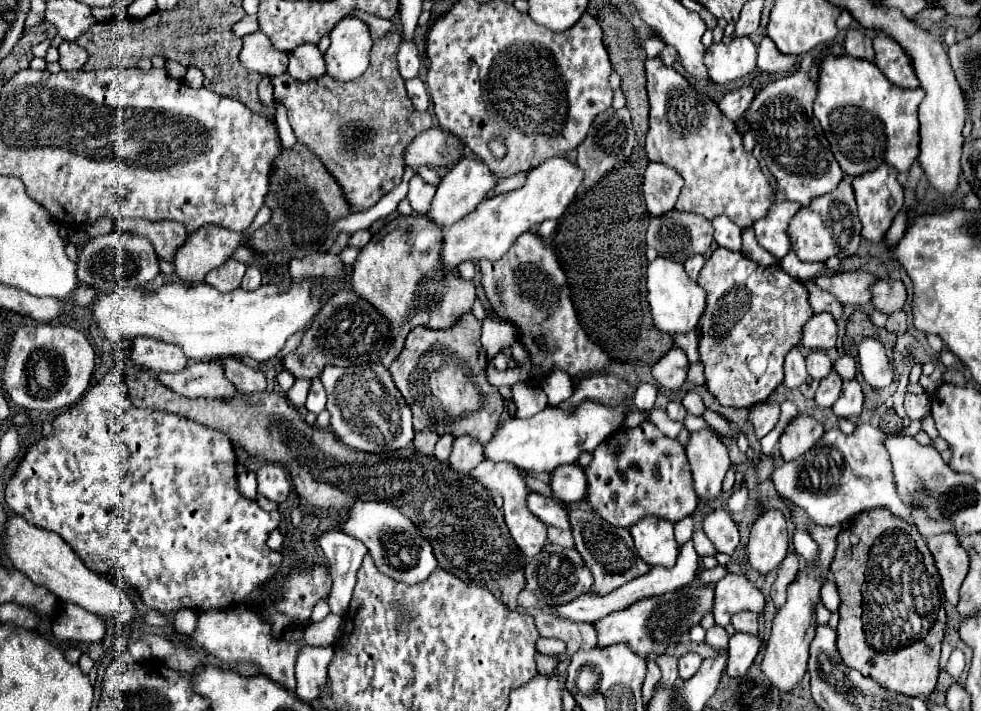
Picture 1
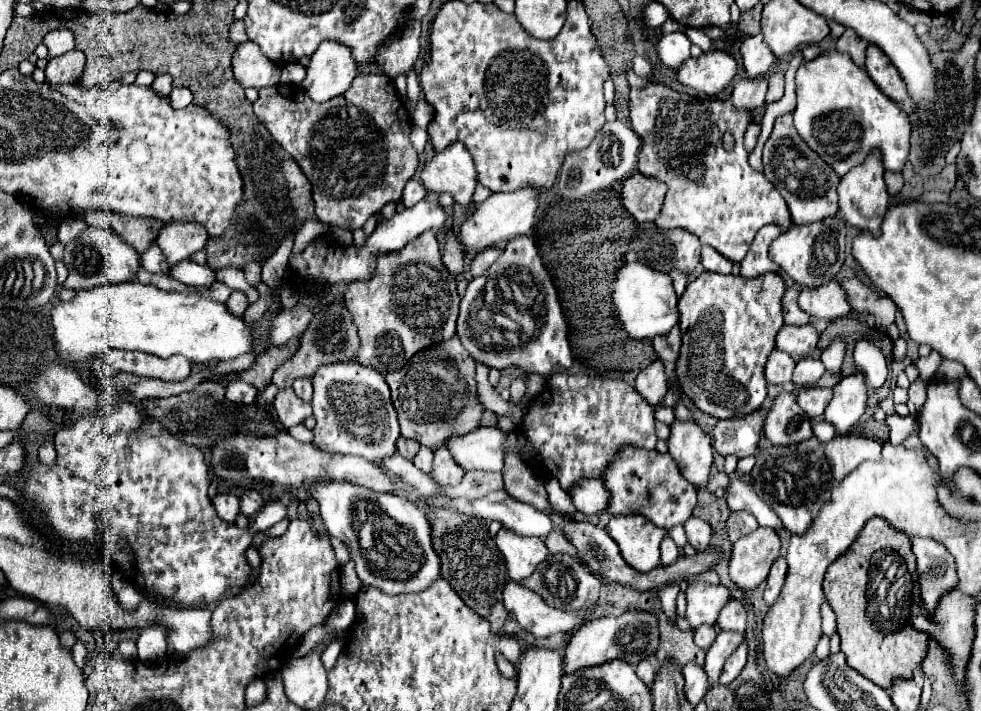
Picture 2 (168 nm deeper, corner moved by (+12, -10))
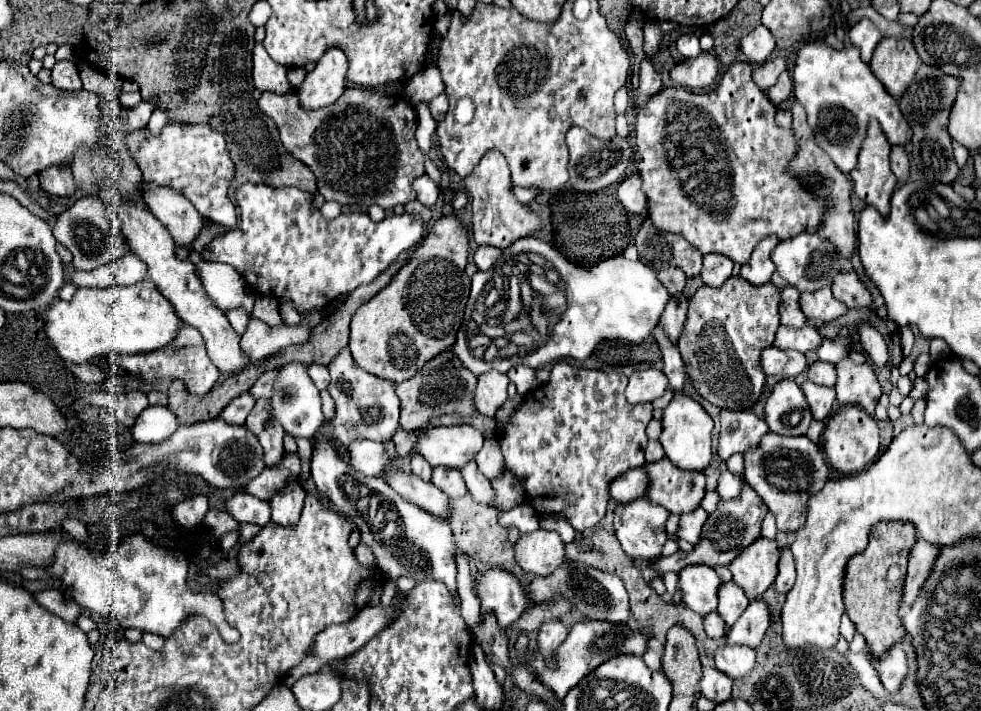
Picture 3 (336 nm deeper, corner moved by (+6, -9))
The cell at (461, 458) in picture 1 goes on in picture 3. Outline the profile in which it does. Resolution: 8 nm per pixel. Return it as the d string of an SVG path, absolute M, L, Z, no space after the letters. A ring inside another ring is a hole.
M446 467L434 469L432 483L438 489L442 489L450 499L458 499L458 497L464 497L468 493L468 489L462 481L462 473L458 469L446 469Z

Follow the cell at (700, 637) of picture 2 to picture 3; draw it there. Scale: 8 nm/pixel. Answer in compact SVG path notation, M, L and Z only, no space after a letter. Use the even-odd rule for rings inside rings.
M712 611L710 615L704 617L704 631L706 631L706 635L712 637L712 639L722 639L722 637L724 637L726 625L724 625L722 617L720 617L716 611Z

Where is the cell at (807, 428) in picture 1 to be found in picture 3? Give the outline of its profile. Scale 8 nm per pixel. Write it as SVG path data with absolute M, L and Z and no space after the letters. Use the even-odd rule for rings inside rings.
M782 379L770 389L764 405L764 421L768 423L770 433L782 437L806 433L812 423L812 413L798 383Z

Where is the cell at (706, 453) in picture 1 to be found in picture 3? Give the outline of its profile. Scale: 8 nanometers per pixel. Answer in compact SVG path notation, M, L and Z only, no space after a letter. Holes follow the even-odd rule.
M678 391L674 393L672 401L664 407L662 415L662 433L660 433L660 443L666 451L666 457L678 465L680 469L688 471L704 471L712 459L712 417L704 411L704 407L688 397L686 393Z

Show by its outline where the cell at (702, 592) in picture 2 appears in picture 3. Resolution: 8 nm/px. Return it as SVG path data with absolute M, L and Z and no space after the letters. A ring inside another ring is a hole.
M688 565L678 573L682 603L698 615L708 615L718 607L718 585L722 579L708 565Z

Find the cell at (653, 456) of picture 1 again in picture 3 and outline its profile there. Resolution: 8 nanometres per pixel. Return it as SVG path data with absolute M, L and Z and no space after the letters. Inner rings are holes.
M668 457L654 465L644 465L650 477L646 497L670 513L690 513L696 509L706 493L706 481L702 471L678 469Z

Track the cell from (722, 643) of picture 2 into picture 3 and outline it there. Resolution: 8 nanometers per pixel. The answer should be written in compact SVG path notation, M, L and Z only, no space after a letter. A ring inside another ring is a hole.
M756 599L748 605L744 615L728 631L728 641L734 645L758 647L772 623L772 609L764 599Z

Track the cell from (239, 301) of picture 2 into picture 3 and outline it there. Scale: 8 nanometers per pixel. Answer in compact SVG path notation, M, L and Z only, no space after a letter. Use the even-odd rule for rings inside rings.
M242 307L230 309L226 315L228 315L232 327L234 327L238 333L244 333L244 331L246 331L246 325L248 325L248 321L250 321L250 315L248 315Z

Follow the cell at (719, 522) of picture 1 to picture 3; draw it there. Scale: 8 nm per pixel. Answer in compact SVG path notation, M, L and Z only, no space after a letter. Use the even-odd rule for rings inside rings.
M696 507L694 511L680 515L680 525L678 525L678 537L686 539L688 543L696 545L700 541L700 533L702 533L702 525L706 523L708 513L702 507Z

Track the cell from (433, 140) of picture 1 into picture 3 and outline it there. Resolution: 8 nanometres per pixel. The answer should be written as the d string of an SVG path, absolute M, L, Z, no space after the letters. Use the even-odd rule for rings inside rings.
M488 151L480 165L474 169L470 177L464 179L464 189L472 199L472 229L476 245L492 245L498 249L506 249L522 237L528 237L542 229L540 217L522 205L512 193L512 179L508 161L500 151Z

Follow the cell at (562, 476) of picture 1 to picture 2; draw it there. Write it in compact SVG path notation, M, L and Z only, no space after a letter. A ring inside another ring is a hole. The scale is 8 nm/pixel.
M580 480L568 490L568 496L574 508L586 516L600 514L608 504L608 492L604 492L600 480Z

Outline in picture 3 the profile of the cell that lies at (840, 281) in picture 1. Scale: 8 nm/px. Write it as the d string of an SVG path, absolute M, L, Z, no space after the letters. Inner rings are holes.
M830 287L818 289L814 293L800 293L800 309L808 319L820 321L834 321L848 311L846 305L834 299Z

